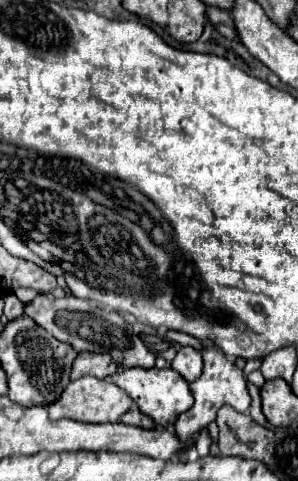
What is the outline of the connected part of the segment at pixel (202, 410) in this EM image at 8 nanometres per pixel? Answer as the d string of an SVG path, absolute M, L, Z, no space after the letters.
M214 346L204 348L202 358L204 358L202 376L190 384L190 390L192 390L192 394L194 394L194 406L192 406L188 412L184 412L184 414L176 420L176 424L174 424L176 436L178 436L180 440L184 440L184 444L186 444L184 452L180 452L180 456L178 456L180 462L188 462L188 452L190 452L190 448L194 446L198 432L204 430L204 428L208 428L208 424L216 420L216 412L218 412L224 404L232 406L236 412L246 412L248 406L250 406L250 396L248 396L244 372L242 372L240 368L236 368L234 362L232 362L230 358L226 358L222 352L218 352Z

